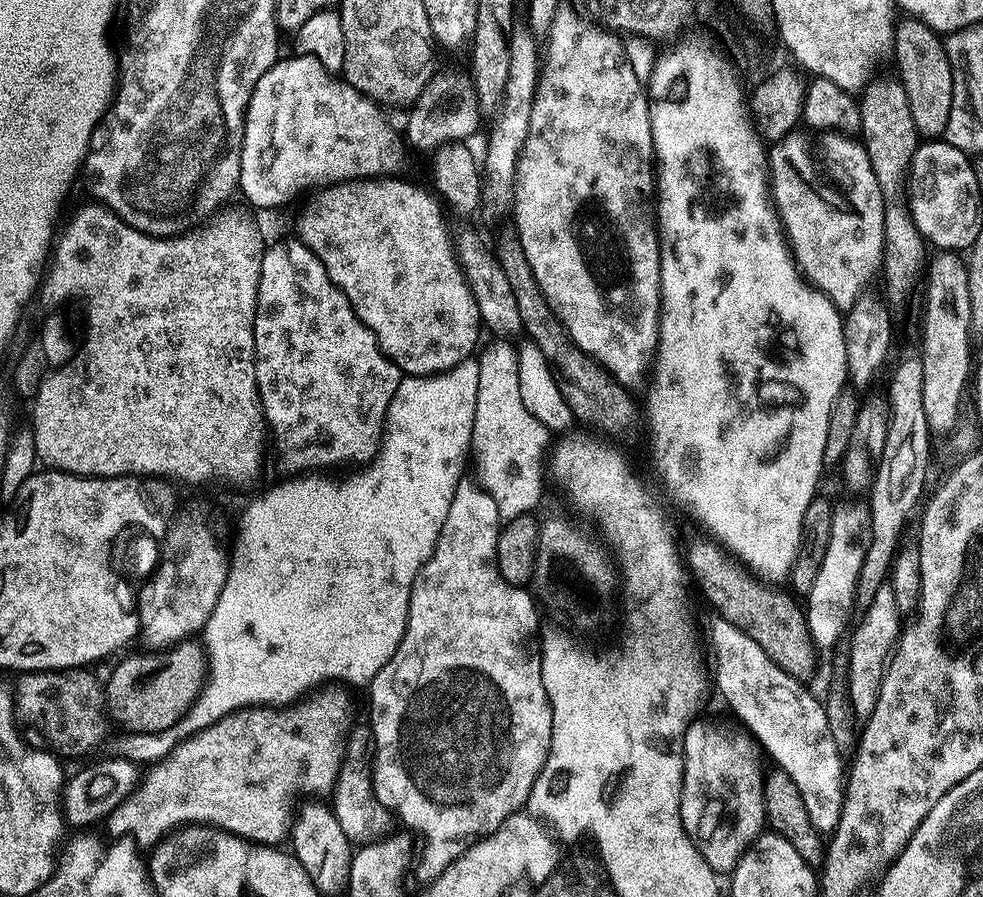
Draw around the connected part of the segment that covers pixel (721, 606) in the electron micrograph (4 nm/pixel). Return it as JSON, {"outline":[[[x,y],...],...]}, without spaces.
{"outline":[[[711,542],[704,546],[694,546],[688,554],[688,564],[694,580],[700,583],[704,596],[717,608],[723,619],[738,626],[767,654],[786,674],[801,682],[808,682],[816,672],[816,655],[818,649],[814,645],[808,629],[805,609],[796,605],[784,592],[776,592],[775,587],[761,582],[743,564],[730,558],[719,543]]]}

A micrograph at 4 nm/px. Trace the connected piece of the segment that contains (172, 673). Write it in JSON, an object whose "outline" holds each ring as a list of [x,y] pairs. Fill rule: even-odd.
{"outline":[[[182,642],[165,654],[130,654],[108,680],[108,712],[125,733],[165,732],[190,710],[206,679],[206,653],[199,643]]]}

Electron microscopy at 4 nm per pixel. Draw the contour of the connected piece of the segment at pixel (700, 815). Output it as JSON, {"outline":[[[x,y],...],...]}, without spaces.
{"outline":[[[704,728],[695,736],[695,731],[690,730],[684,736],[684,792],[680,795],[680,813],[682,814],[682,822],[686,834],[694,842],[694,846],[702,854],[702,858],[706,858],[706,862],[712,867],[713,872],[717,874],[731,874],[735,871],[736,865],[746,855],[746,853],[759,841],[762,833],[766,828],[767,798],[764,795],[764,787],[766,781],[766,769],[760,765],[761,749],[755,740],[747,731],[739,730],[735,732],[732,728]]]}

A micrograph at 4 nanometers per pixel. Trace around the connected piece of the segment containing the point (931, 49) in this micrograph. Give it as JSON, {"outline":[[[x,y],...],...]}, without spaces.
{"outline":[[[904,18],[896,25],[896,37],[892,45],[896,68],[900,71],[898,79],[906,90],[906,98],[910,102],[910,118],[914,118],[916,133],[928,142],[943,137],[954,115],[954,78],[943,39],[922,21]]]}

